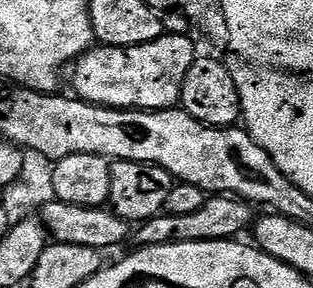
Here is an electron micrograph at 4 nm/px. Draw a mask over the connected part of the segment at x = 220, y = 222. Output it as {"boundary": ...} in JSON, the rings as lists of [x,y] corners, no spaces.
{"boundary":[[[211,195],[208,196],[205,207],[201,207],[201,211],[193,211],[193,215],[173,215],[164,211],[158,217],[150,217],[149,220],[136,224],[133,229],[133,241],[135,237],[139,249],[194,241],[225,241],[238,238],[243,235],[239,233],[245,232],[246,229],[248,232],[256,217],[256,210],[250,201],[230,195]]]}

